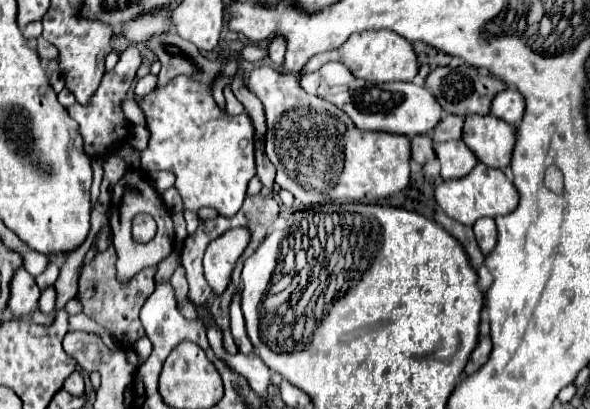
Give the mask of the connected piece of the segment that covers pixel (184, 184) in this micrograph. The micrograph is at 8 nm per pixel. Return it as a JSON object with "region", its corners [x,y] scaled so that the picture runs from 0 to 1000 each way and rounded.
{"region":[[[305,183],[251,237],[231,237],[254,320],[251,359],[234,379],[244,418],[295,423],[295,457],[312,491],[312,511],[359,506],[376,531],[390,533],[407,513],[420,447],[434,428],[431,311],[417,276],[400,286],[376,276],[359,242],[356,213],[359,203],[346,208]]]}

